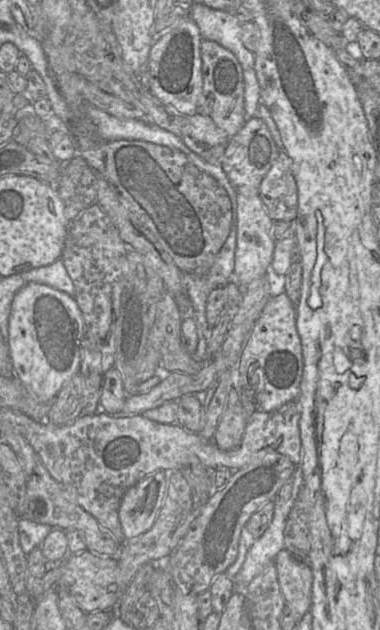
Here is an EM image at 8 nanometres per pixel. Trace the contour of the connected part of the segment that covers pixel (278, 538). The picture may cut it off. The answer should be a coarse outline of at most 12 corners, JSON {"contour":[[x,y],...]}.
{"contour":[[300,466],[290,499],[274,501],[269,527],[249,548],[234,578],[247,586],[284,548],[287,519],[303,486]]}

